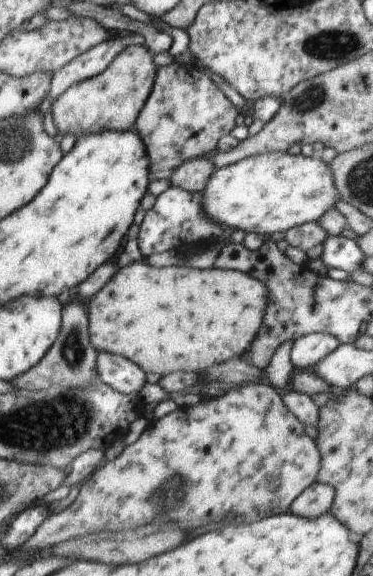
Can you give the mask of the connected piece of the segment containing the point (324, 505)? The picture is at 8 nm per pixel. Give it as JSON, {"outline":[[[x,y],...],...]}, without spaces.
{"outline":[[[315,481],[293,500],[290,512],[311,519],[319,517],[330,511],[334,495],[334,489],[329,484]]]}

